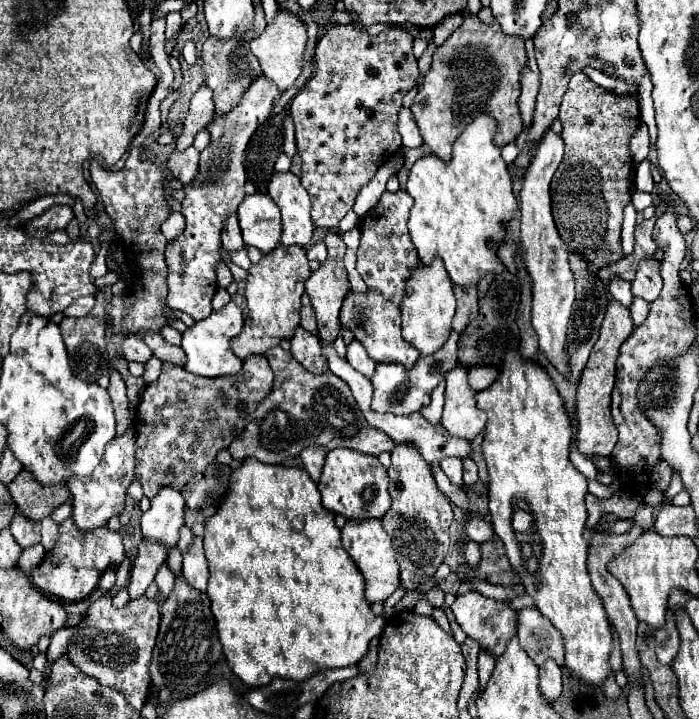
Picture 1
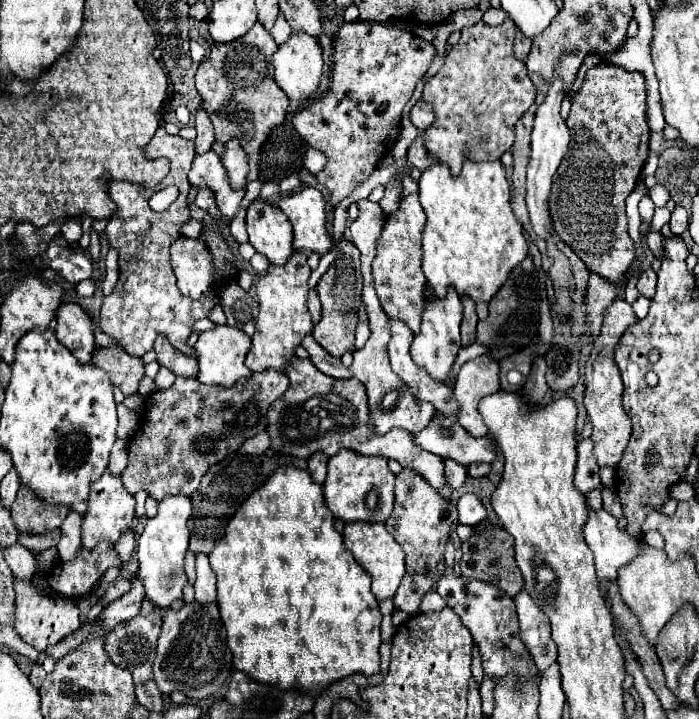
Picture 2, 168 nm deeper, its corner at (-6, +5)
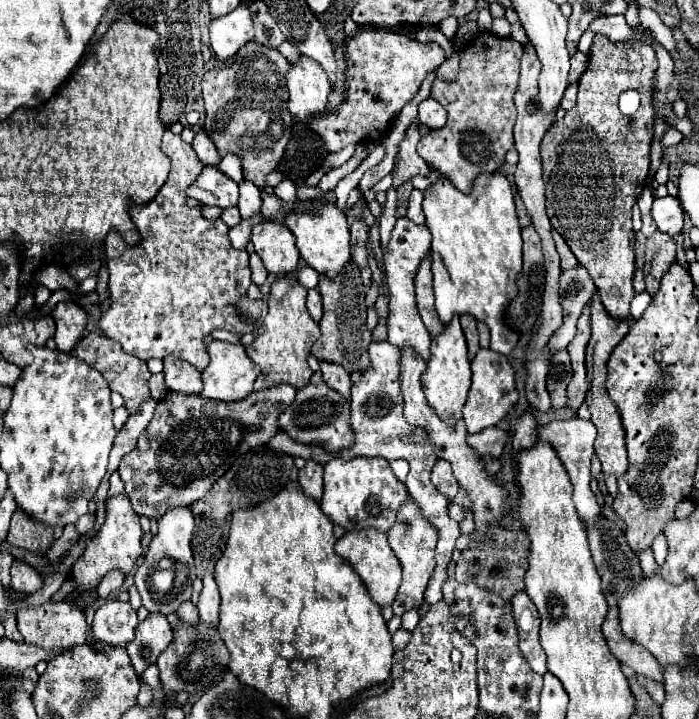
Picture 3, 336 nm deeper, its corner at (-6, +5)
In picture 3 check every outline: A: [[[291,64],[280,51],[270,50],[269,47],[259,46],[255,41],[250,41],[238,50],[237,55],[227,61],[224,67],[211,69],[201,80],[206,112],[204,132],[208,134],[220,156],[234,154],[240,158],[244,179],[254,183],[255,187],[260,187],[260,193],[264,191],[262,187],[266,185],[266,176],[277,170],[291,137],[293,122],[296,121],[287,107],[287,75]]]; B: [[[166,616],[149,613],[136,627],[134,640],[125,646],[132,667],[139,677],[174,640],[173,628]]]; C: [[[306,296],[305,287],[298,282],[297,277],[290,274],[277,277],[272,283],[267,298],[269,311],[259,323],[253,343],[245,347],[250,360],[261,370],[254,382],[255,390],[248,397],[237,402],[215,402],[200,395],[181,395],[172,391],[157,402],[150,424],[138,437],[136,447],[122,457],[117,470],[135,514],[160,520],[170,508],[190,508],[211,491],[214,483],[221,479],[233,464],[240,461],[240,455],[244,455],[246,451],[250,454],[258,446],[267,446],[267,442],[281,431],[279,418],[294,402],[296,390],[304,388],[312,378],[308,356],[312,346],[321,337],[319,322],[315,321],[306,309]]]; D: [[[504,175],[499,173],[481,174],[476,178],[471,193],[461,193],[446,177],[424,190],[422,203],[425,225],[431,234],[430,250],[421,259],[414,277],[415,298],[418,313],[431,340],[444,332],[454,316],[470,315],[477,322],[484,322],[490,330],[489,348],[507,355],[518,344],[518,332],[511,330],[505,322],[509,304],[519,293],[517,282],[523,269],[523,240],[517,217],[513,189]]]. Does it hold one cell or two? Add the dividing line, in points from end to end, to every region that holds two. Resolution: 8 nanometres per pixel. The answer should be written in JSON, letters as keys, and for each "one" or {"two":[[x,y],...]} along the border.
{"A":"one","B":"one","C":{"two":[[254,390],[267,389],[270,386],[281,384],[290,385],[295,390]]},"D":{"two":[[430,250],[429,267],[434,309],[444,326]]}}

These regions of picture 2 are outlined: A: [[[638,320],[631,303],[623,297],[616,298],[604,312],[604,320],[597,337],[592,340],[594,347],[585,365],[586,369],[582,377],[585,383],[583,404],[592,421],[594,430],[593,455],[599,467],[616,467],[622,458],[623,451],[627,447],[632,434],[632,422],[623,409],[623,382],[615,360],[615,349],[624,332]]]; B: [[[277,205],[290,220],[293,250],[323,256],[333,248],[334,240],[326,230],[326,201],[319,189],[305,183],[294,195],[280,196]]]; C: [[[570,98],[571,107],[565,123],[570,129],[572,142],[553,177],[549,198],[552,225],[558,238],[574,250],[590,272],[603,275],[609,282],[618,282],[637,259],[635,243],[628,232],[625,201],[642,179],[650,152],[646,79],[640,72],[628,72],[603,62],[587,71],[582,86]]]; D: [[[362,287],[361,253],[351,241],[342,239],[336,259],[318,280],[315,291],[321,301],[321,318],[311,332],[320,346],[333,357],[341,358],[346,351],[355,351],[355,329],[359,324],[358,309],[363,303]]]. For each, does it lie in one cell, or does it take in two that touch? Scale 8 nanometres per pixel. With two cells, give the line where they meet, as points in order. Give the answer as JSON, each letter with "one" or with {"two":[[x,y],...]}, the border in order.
{"A":"one","B":"one","C":"one","D":"one"}

